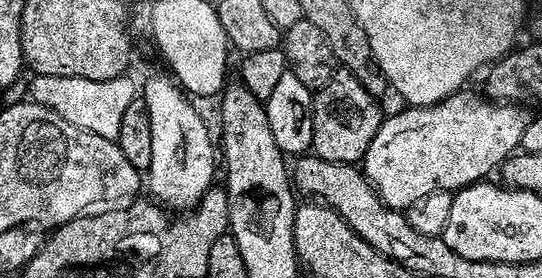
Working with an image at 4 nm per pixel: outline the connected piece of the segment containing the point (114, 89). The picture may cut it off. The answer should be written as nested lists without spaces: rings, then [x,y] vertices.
[[[125,75],[116,80],[94,81],[73,77],[54,77],[51,81],[36,81],[32,87],[31,102],[52,110],[64,121],[80,129],[88,130],[100,138],[117,142],[122,118],[131,103],[138,99],[138,83]]]

